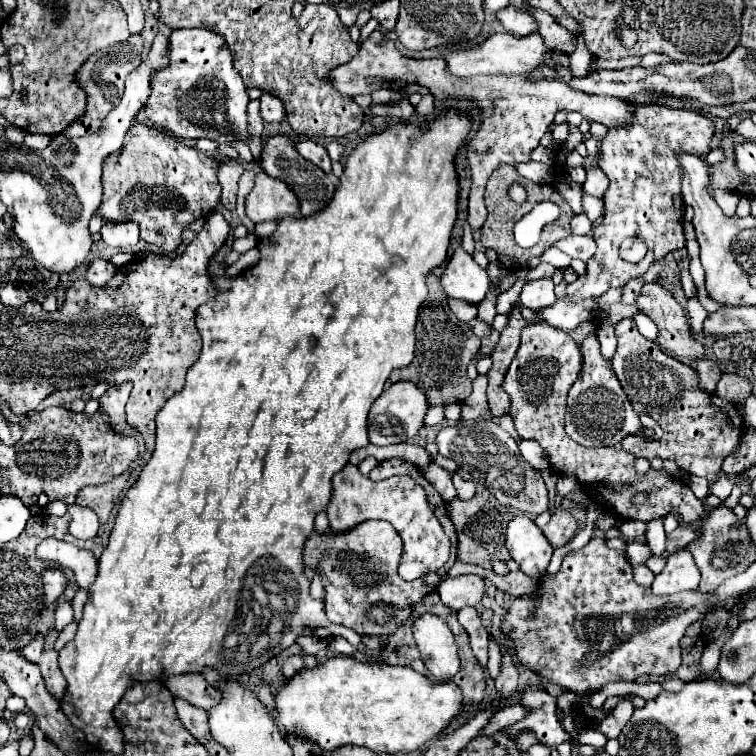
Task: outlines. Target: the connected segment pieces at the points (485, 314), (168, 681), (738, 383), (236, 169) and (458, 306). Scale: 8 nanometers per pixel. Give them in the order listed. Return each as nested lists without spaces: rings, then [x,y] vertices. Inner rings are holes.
[[[490,286],[490,290],[488,290],[488,294],[484,296],[484,300],[478,304],[478,316],[484,320],[484,322],[492,322],[494,320],[494,316],[496,316],[496,310],[494,310],[494,306],[496,306],[496,298],[500,296],[500,292],[496,290],[496,286]]]
[[[180,674],[180,676],[168,676],[162,682],[172,696],[178,696],[194,706],[200,706],[204,710],[210,710],[216,704],[216,690],[210,688],[208,682],[200,674]]]
[[[740,372],[722,374],[722,380],[716,386],[716,396],[730,400],[734,404],[736,402],[744,404],[750,394],[752,394],[752,382],[746,376],[742,376]]]
[[[222,158],[218,168],[218,182],[222,186],[222,206],[228,210],[236,210],[236,194],[238,194],[238,180],[244,172],[244,166],[236,160],[230,158]]]
[[[448,300],[448,306],[450,310],[462,320],[462,322],[470,322],[474,316],[476,316],[476,306],[474,304],[468,304],[468,302],[462,302],[462,300]]]

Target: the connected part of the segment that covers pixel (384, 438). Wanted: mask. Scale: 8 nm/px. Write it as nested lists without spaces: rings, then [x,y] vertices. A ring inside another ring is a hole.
[[[412,382],[390,384],[370,408],[370,414],[368,414],[370,442],[376,446],[388,446],[388,444],[398,444],[398,442],[410,440],[424,426],[422,420],[424,420],[426,410],[428,410],[426,396],[422,394],[422,390],[418,390],[418,386],[414,386]]]

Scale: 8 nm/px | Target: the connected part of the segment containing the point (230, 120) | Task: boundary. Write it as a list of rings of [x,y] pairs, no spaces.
[[[174,30],[168,38],[168,66],[158,70],[150,84],[150,98],[144,106],[146,118],[172,132],[178,138],[208,138],[216,142],[224,142],[230,136],[242,134],[246,140],[246,106],[248,106],[248,92],[240,78],[240,74],[232,66],[230,50],[224,38],[212,30]]]

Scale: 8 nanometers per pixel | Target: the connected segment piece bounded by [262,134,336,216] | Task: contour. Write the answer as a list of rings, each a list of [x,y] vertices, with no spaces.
[[[282,134],[268,138],[268,144],[264,146],[262,168],[264,168],[266,174],[270,174],[270,176],[274,176],[274,178],[278,178],[278,180],[284,180],[284,182],[296,192],[304,216],[308,216],[308,214],[324,208],[324,206],[330,202],[330,198],[332,198],[332,194],[334,194],[334,188],[336,188],[336,180],[334,180],[334,178],[328,178],[328,174],[324,174],[318,166],[306,162],[306,160],[296,152],[294,144],[292,144],[286,136],[282,136]]]

